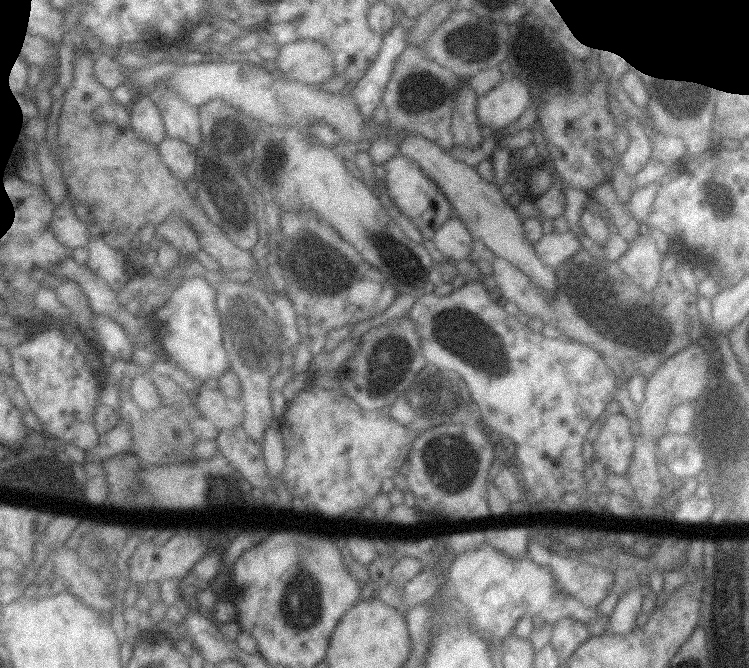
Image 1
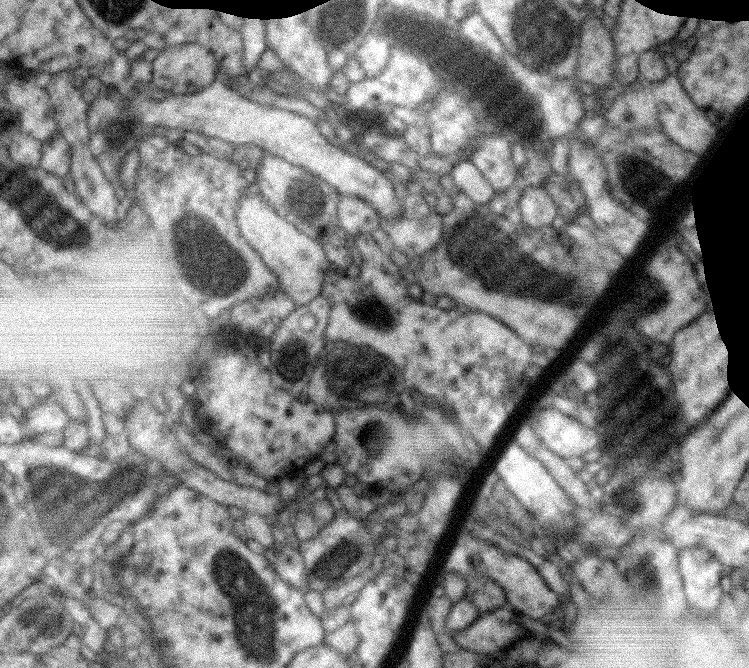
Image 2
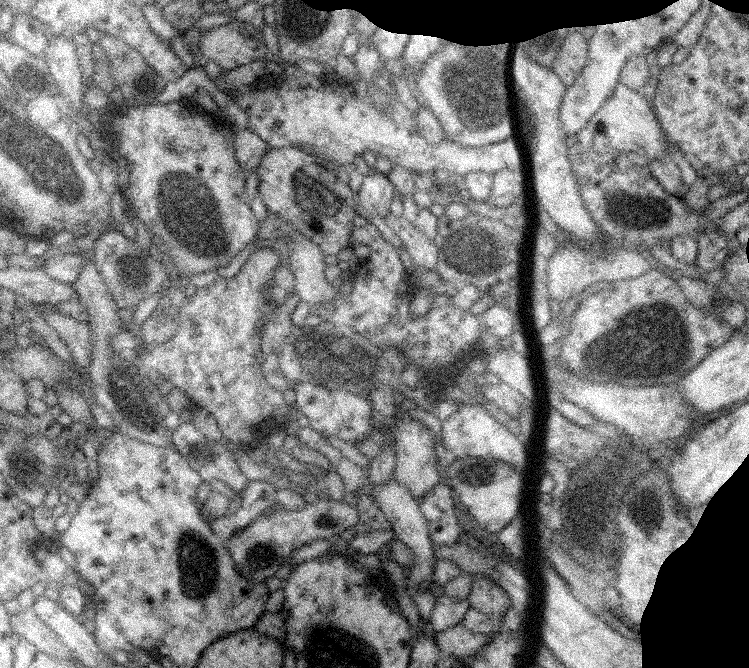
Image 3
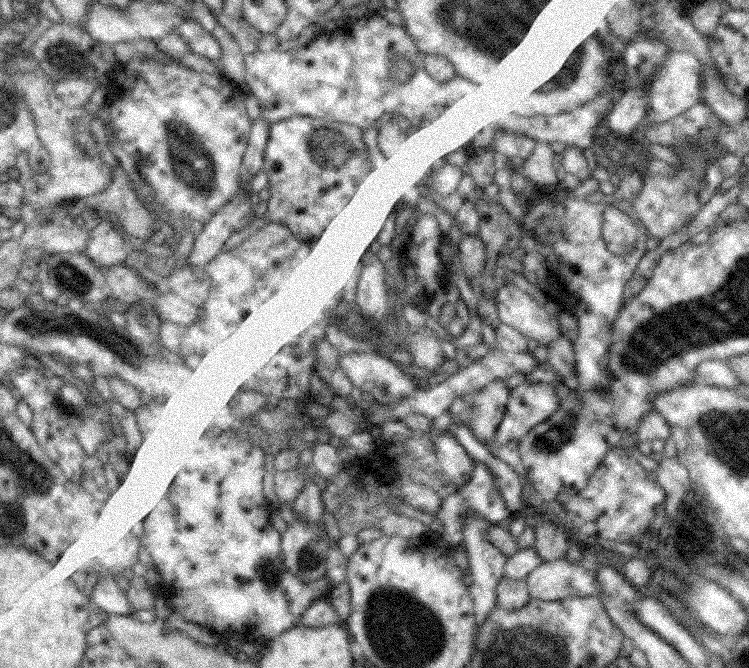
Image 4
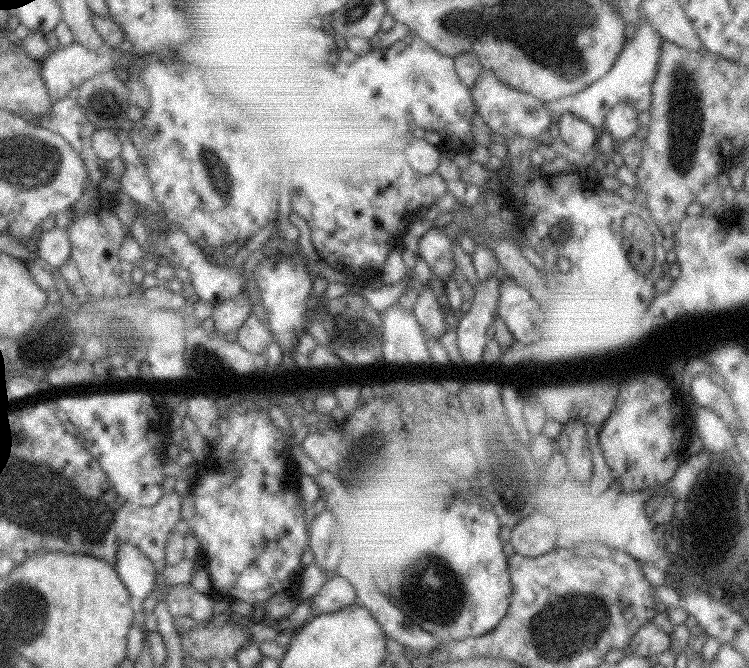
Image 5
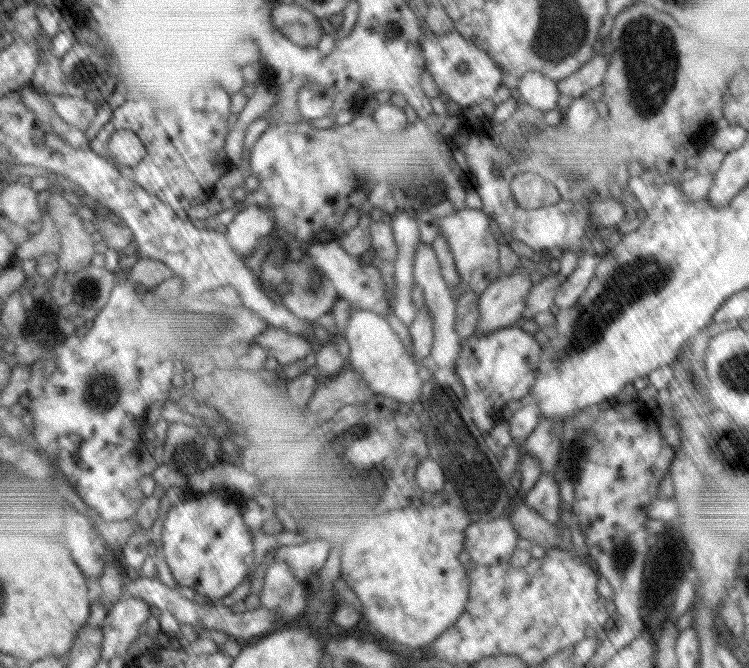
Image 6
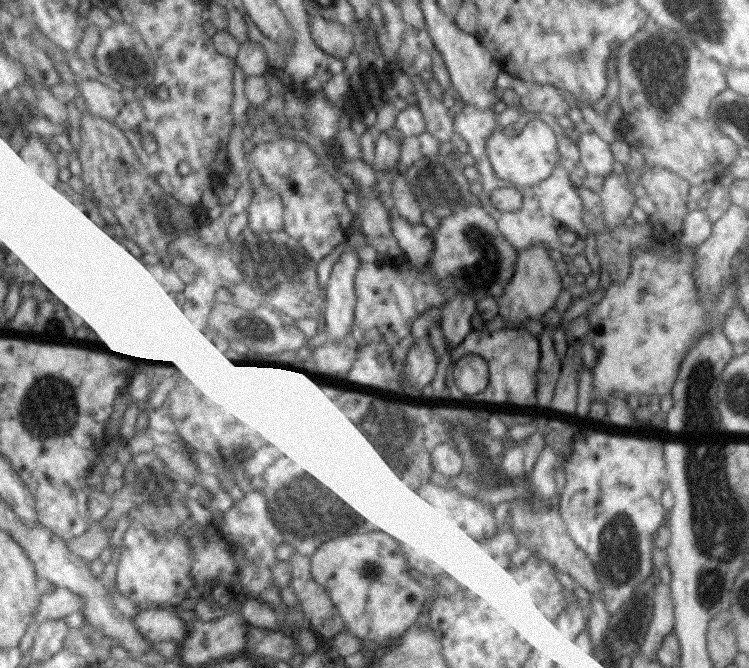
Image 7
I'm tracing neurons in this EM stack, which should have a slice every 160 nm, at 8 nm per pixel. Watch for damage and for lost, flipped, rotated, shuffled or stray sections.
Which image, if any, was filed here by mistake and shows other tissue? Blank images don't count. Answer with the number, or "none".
none

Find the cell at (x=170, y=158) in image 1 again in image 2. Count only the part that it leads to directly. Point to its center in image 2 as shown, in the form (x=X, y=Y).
(x=55, y=156)

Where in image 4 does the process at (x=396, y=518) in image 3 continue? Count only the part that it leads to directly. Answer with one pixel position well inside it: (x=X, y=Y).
(x=453, y=459)

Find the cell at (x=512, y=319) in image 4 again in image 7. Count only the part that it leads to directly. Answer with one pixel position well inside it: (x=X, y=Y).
(x=471, y=257)

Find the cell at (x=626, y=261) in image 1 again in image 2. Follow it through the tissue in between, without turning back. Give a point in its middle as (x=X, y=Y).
(x=537, y=209)

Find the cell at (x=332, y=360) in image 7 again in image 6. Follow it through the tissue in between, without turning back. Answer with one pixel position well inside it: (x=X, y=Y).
(x=282, y=346)

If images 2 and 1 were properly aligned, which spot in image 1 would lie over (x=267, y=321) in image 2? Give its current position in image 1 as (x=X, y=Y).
(x=364, y=333)

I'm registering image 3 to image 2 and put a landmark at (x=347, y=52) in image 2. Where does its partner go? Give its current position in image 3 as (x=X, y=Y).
(x=373, y=47)

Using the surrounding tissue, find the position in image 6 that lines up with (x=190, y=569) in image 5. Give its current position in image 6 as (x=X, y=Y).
(x=156, y=573)

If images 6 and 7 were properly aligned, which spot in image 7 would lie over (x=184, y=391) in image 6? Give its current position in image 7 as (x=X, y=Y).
(x=150, y=406)

